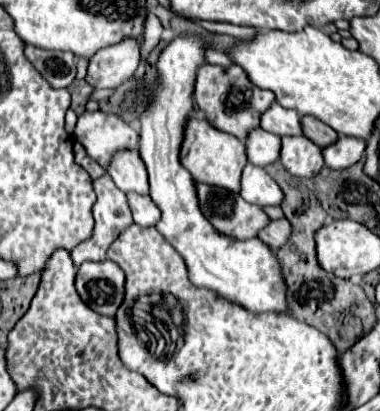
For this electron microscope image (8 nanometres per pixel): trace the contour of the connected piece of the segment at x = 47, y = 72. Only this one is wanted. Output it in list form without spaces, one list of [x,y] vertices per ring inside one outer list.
[[[25,46],[27,60],[37,72],[55,88],[67,88],[75,80],[75,56],[71,52],[43,50],[37,46]]]

